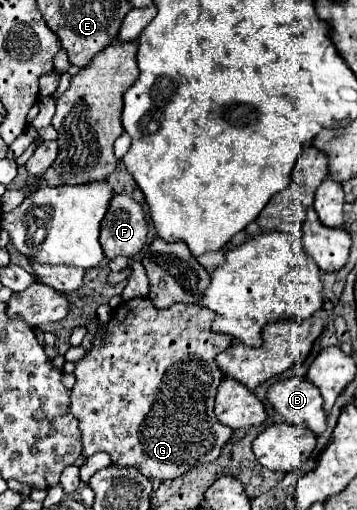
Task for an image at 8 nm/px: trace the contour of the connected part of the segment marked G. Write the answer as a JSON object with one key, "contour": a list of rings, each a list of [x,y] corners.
{"contour":[[[133,298],[119,304],[109,322],[97,330],[93,346],[85,358],[75,362],[75,386],[71,390],[71,414],[79,420],[83,432],[83,456],[107,452],[113,466],[133,466],[151,480],[173,480],[195,464],[213,462],[233,430],[221,424],[213,414],[213,402],[223,372],[215,364],[215,356],[223,352],[233,338],[211,330],[215,312],[203,306],[175,304],[159,310],[149,298]]]}

